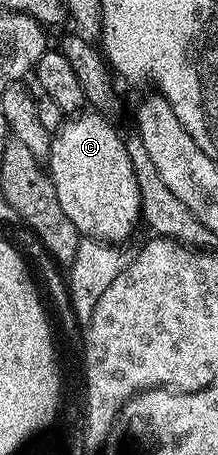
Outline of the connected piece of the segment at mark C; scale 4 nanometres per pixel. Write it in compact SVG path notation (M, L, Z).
M99 113L87 114L68 118L54 132L49 156L53 189L57 189L57 201L61 201L65 217L77 225L80 236L123 245L141 223L137 173L133 173L133 161L129 161L124 136L115 132L114 125L107 120L110 118Z

